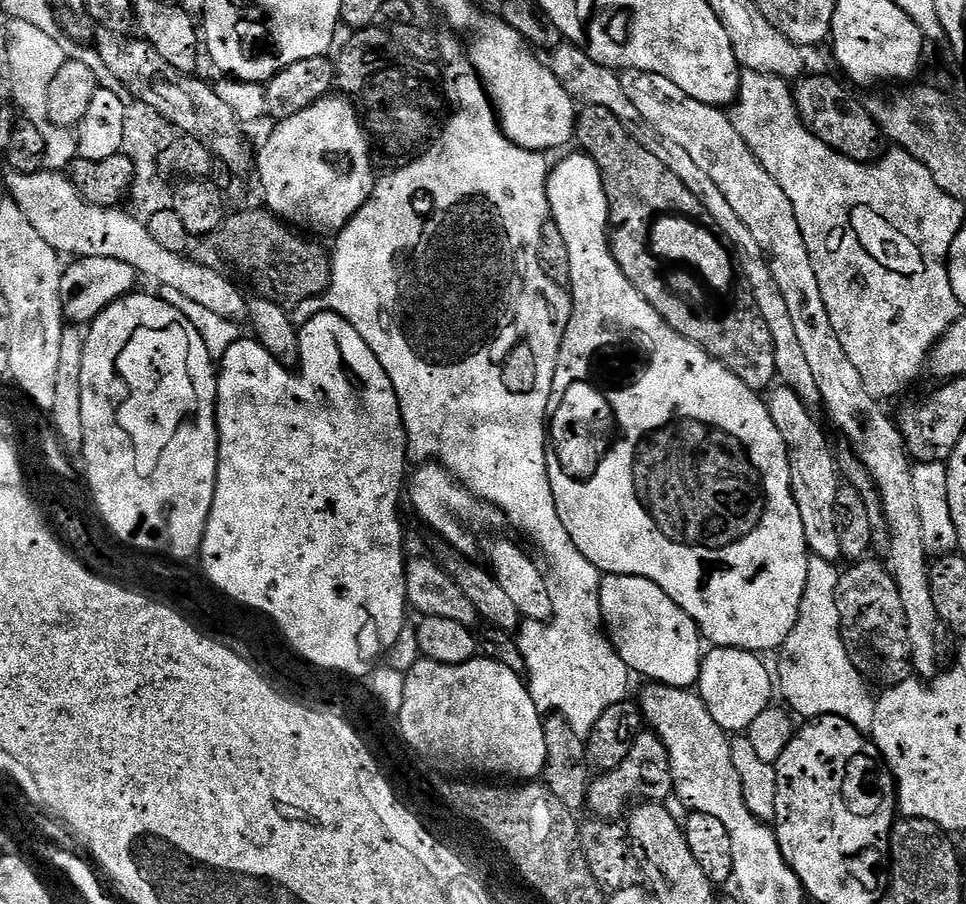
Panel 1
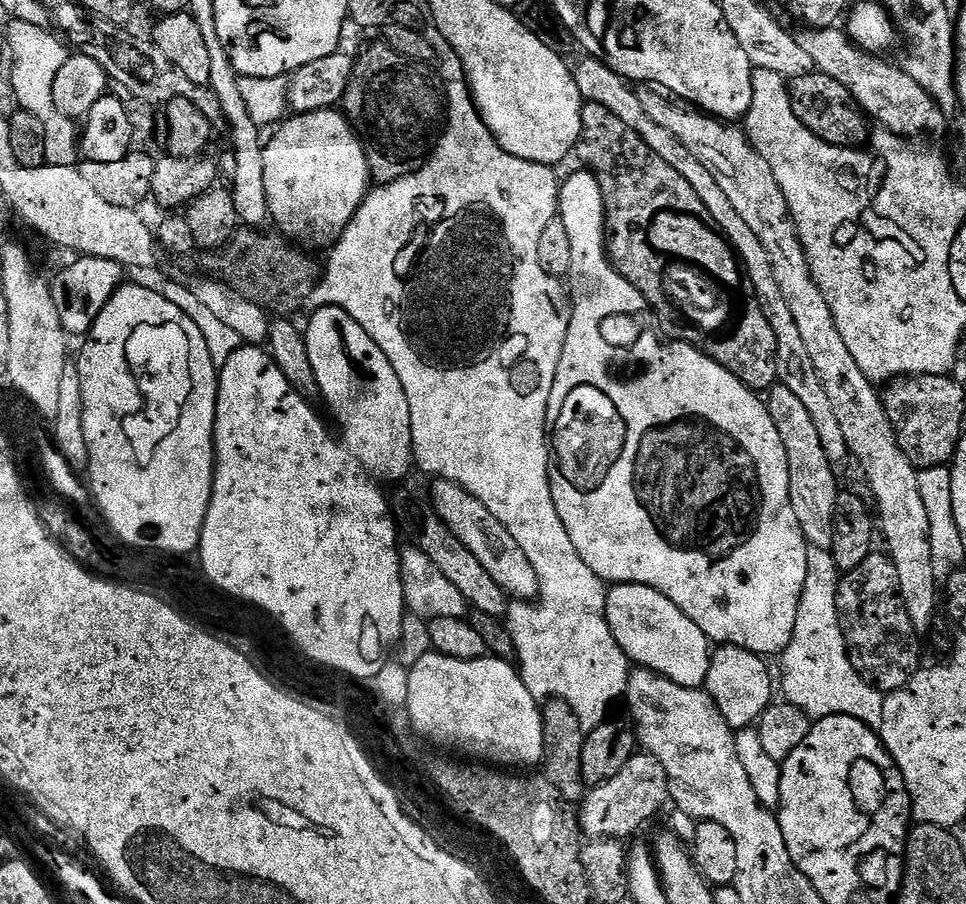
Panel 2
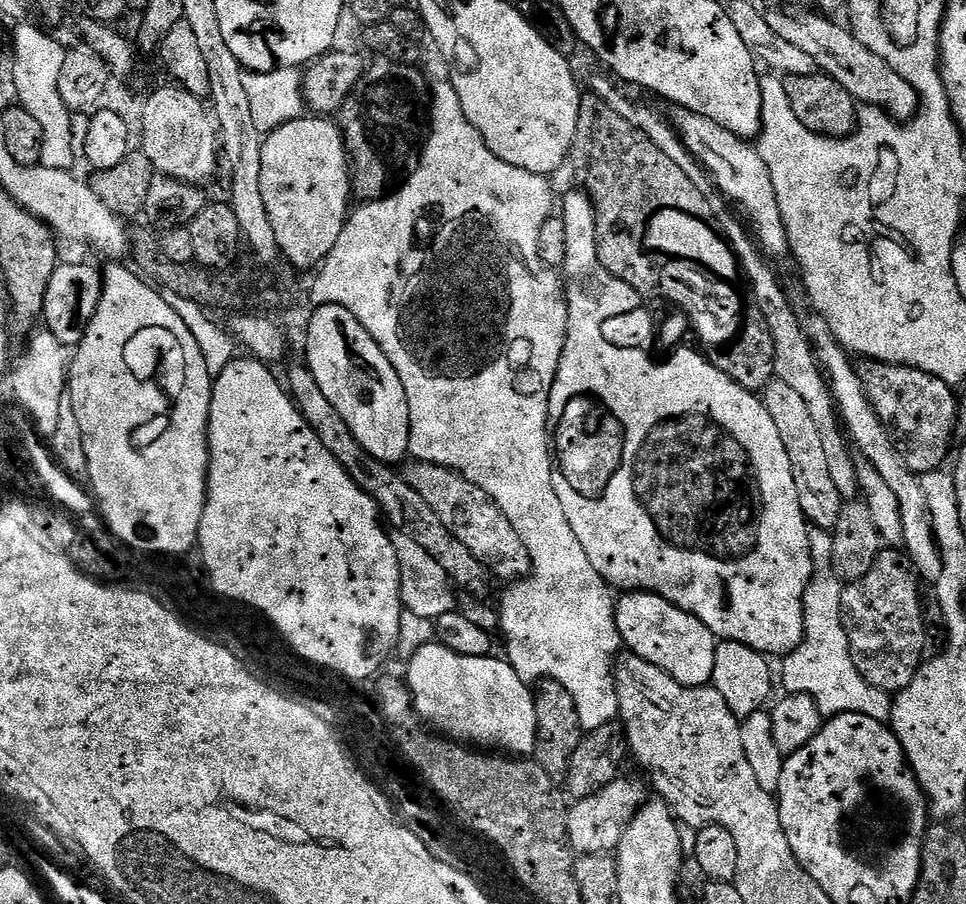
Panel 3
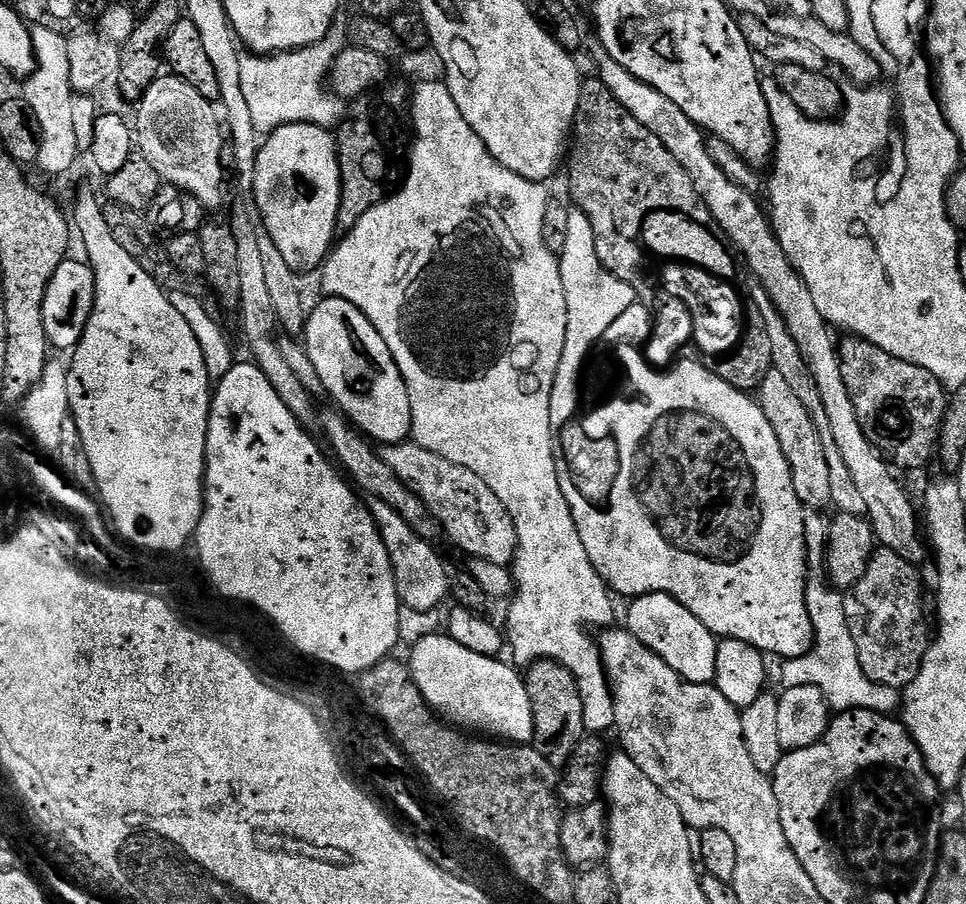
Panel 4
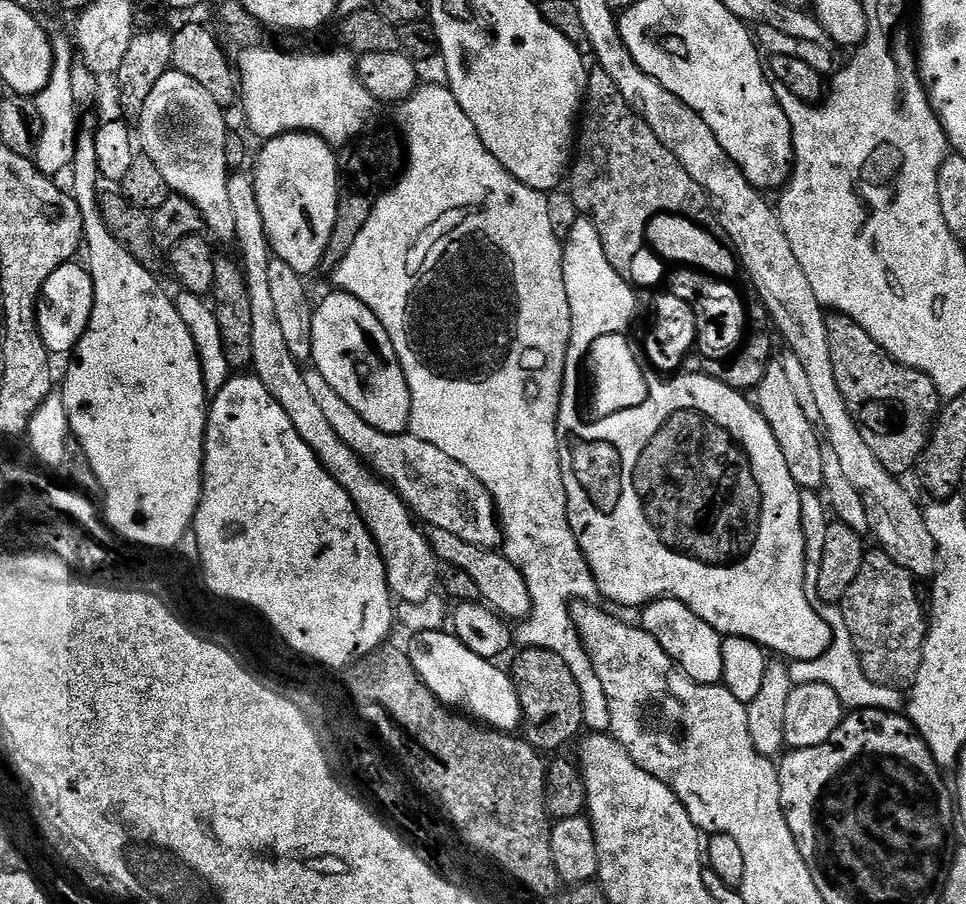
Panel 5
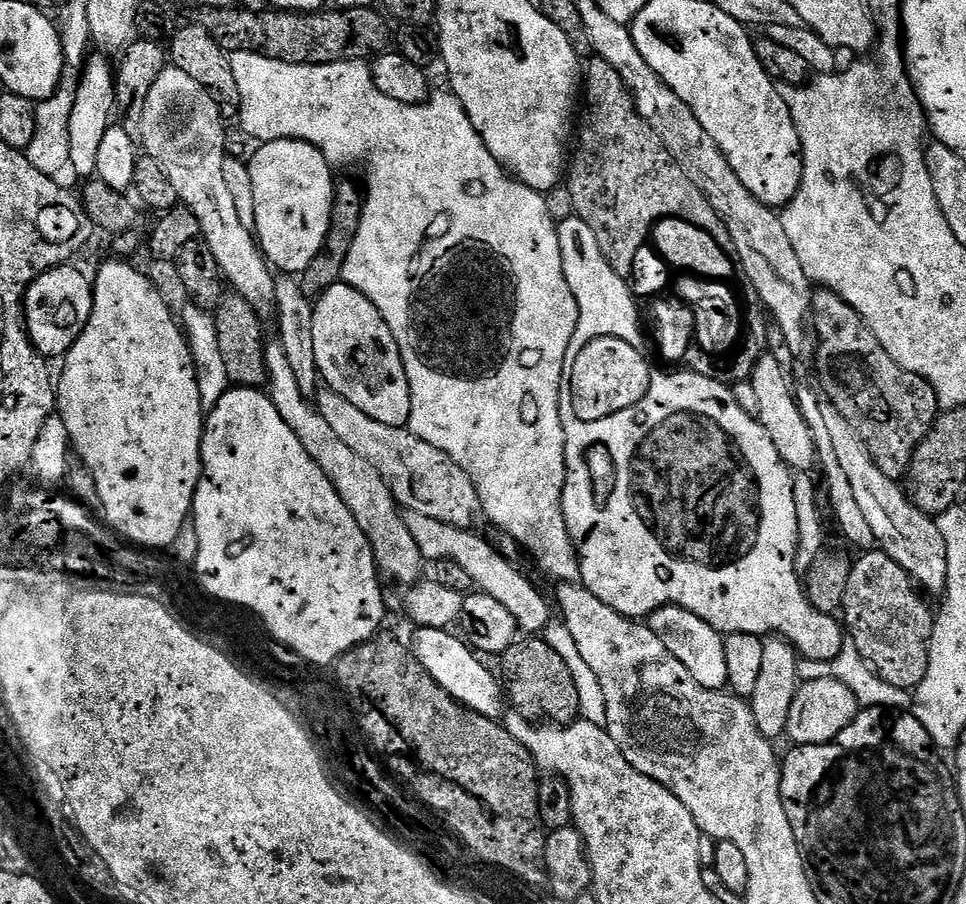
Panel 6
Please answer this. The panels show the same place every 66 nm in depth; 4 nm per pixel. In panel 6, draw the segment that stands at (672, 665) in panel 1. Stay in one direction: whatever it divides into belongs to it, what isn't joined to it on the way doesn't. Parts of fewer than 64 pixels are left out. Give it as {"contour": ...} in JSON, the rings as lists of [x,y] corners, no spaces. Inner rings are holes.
{"contour":[[[675,606],[659,608],[647,617],[646,623],[654,634],[658,634],[658,642],[662,642],[662,646],[666,646],[666,650],[670,650],[670,654],[674,654],[674,658],[678,658],[686,670],[690,670],[690,678],[694,678],[698,686],[715,692],[728,688],[724,636],[714,630],[714,626],[702,622],[698,614],[690,614],[690,610]]]}

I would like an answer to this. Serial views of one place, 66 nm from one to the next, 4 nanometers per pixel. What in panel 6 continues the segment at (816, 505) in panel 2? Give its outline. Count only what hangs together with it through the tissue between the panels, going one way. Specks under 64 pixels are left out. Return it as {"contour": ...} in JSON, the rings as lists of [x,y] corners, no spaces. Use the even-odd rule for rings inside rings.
{"contour":[[[766,354],[754,366],[750,387],[752,387],[752,396],[756,399],[755,415],[760,421],[760,425],[770,434],[778,454],[783,458],[789,469],[796,474],[808,474],[817,467],[818,453],[816,443],[812,437],[810,426],[806,418],[802,418],[802,410],[796,403],[796,394],[793,381],[779,364],[778,358]]]}

